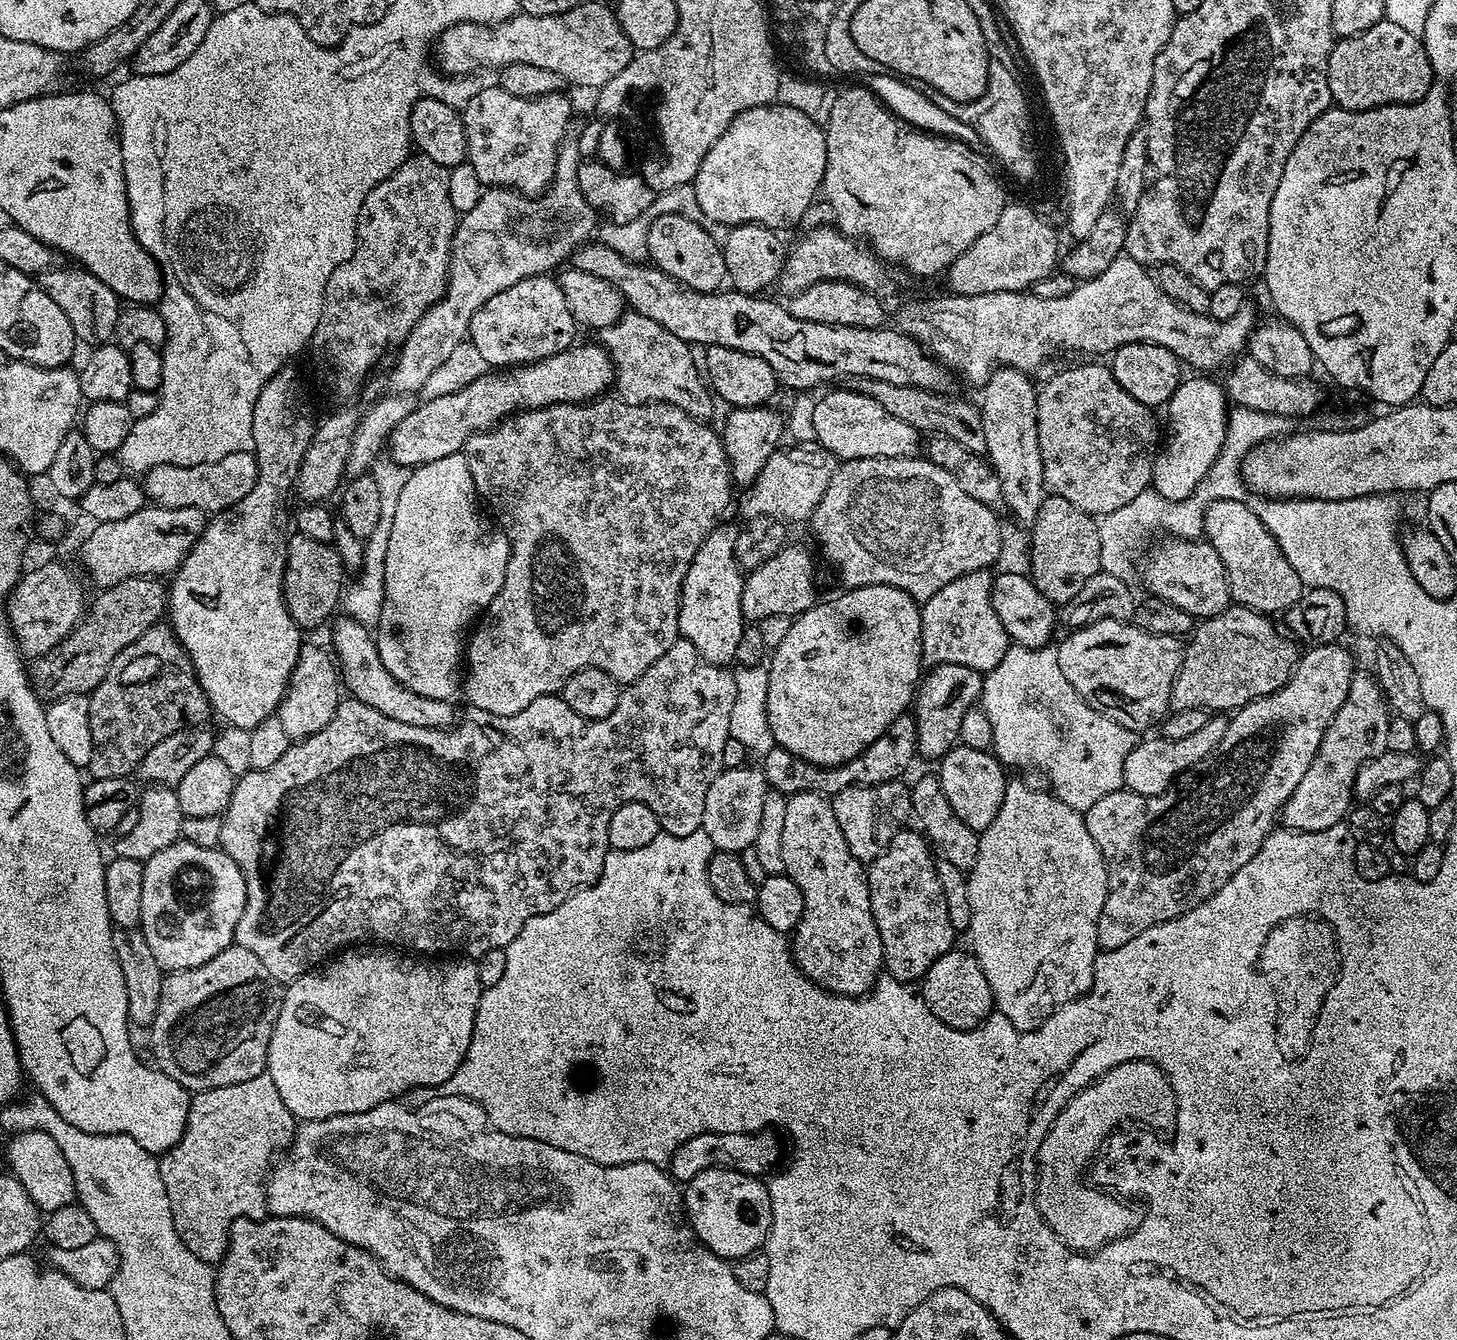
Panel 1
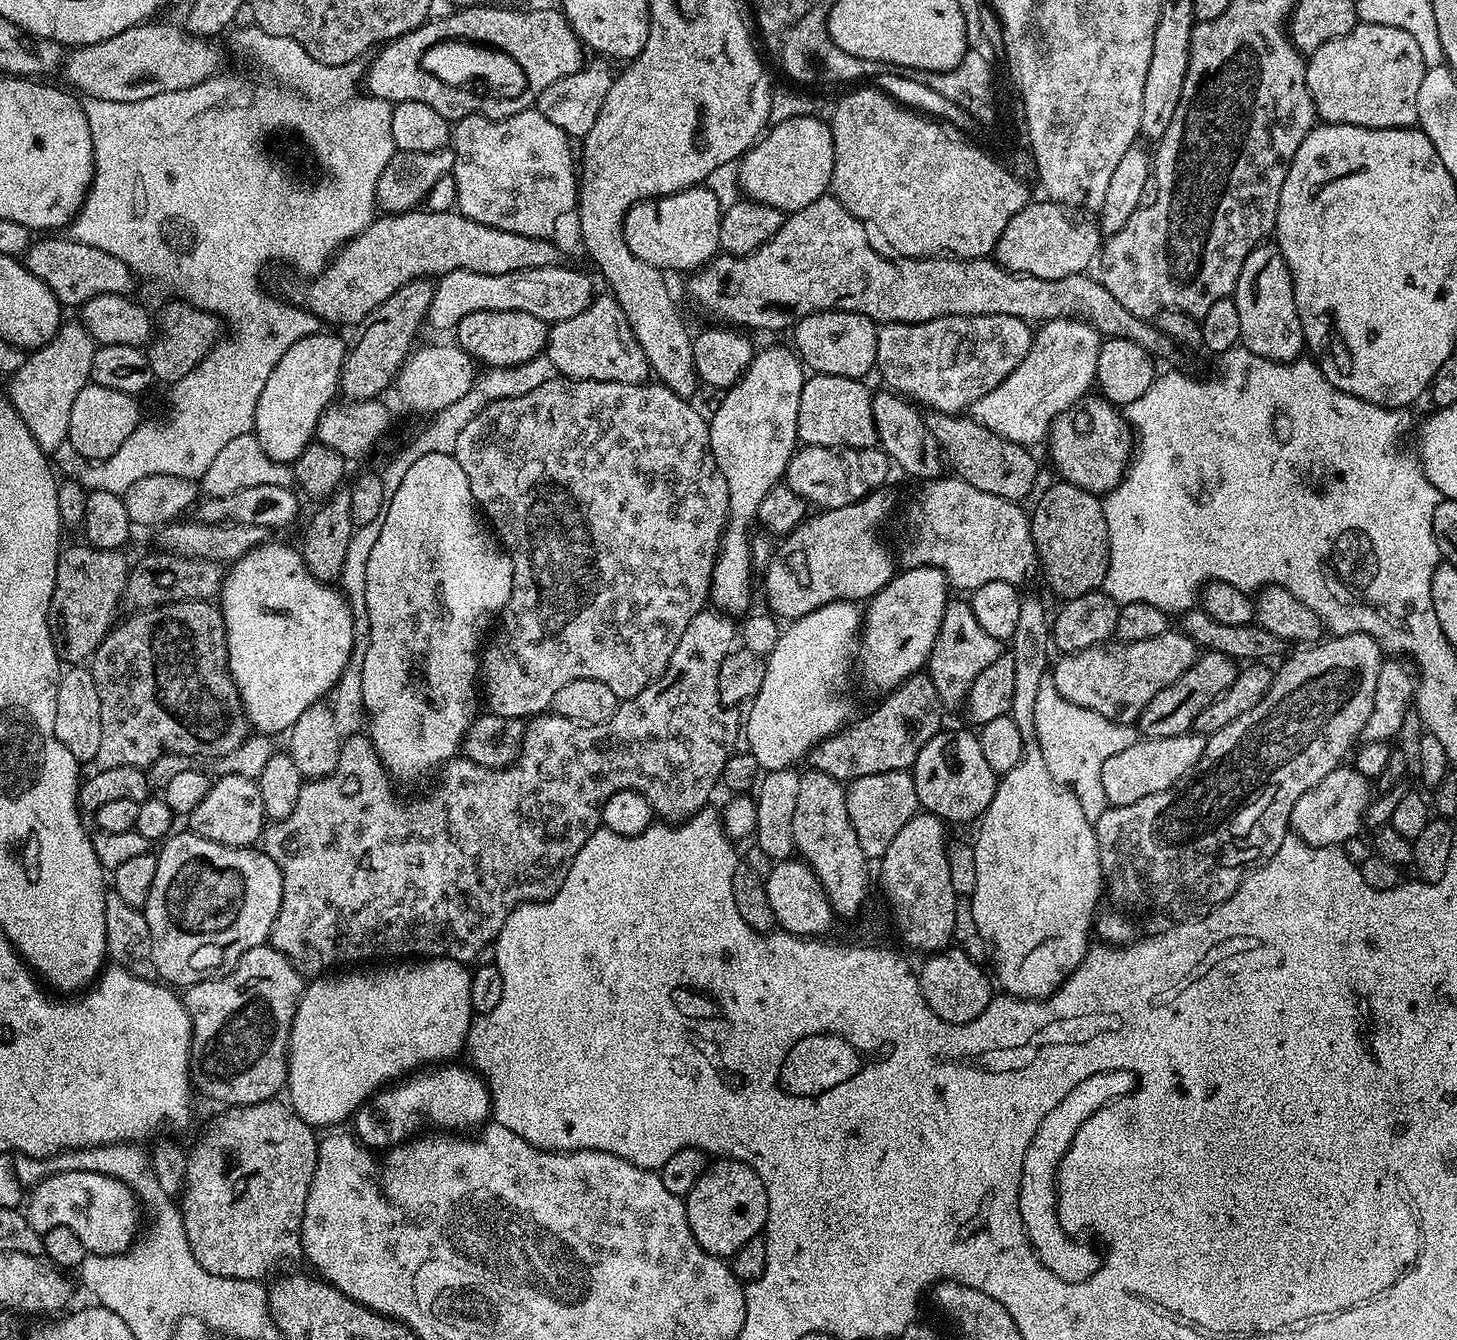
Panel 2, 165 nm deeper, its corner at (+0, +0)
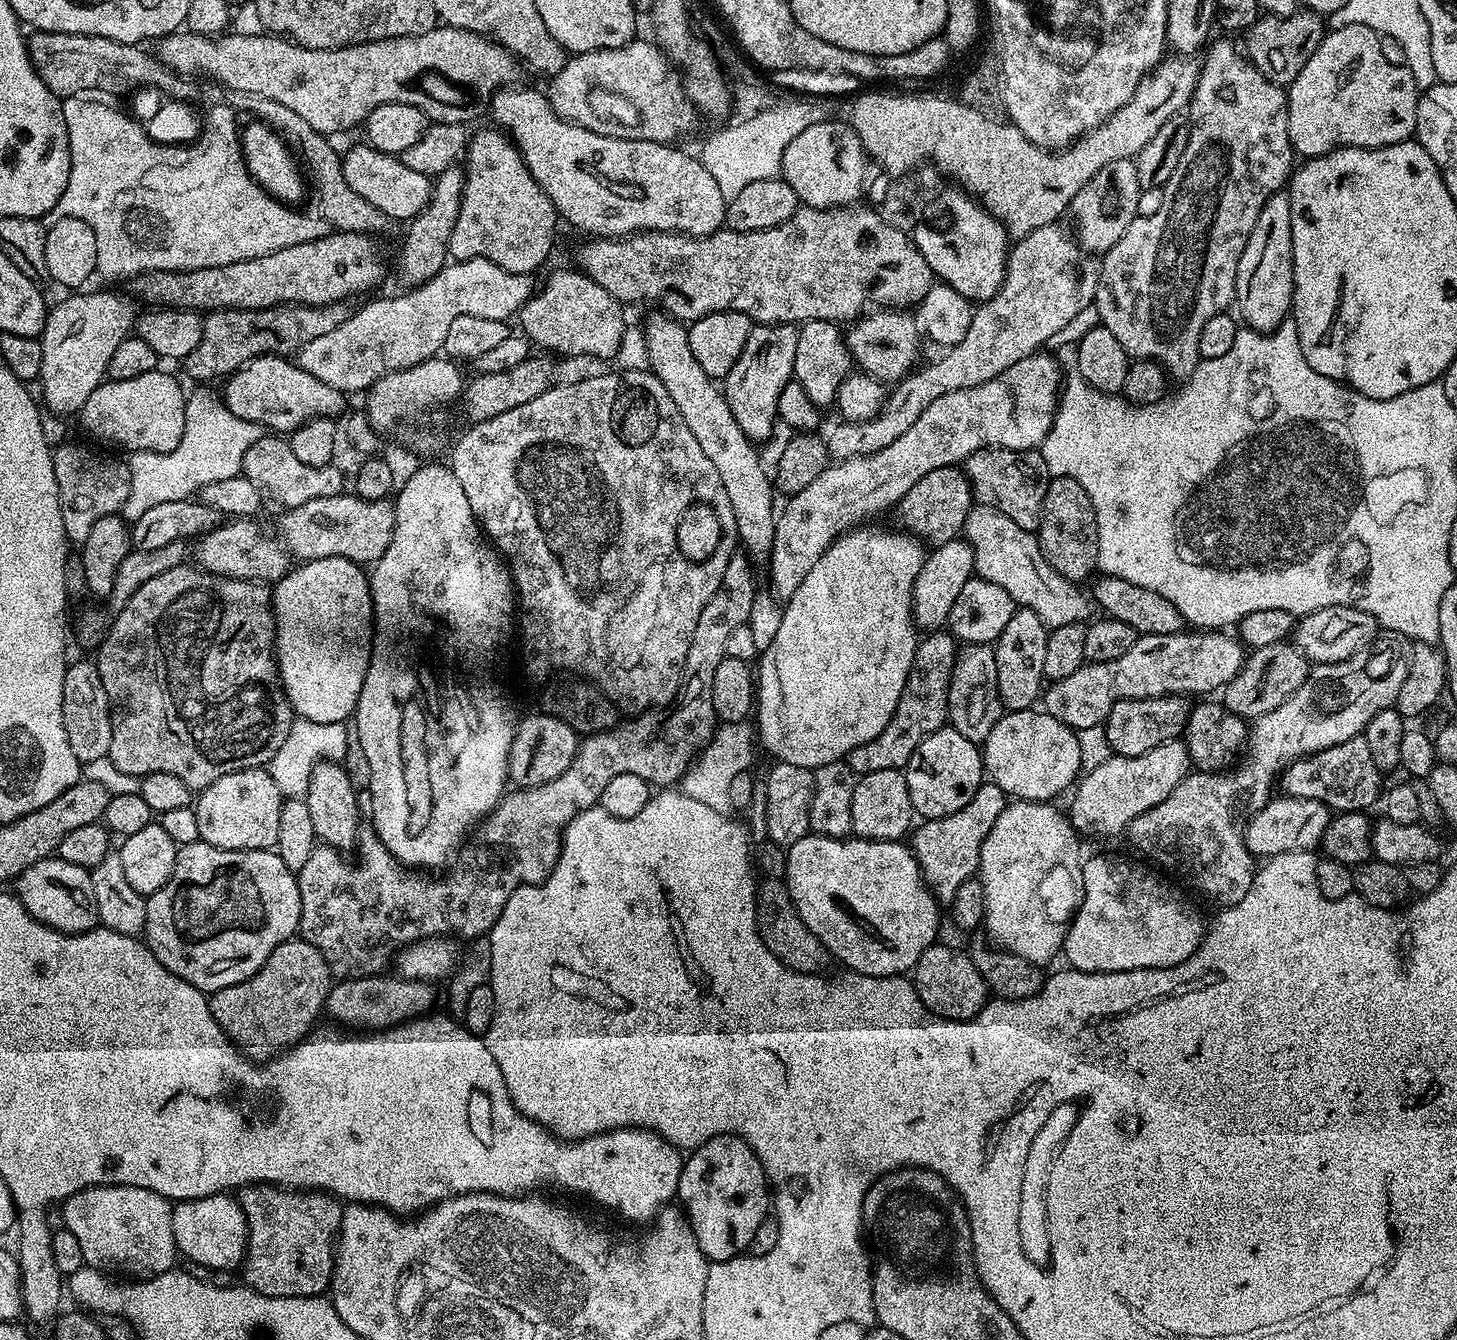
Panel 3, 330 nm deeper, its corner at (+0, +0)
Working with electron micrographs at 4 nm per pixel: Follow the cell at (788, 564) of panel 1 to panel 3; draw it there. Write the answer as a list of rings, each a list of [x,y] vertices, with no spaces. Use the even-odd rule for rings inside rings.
[[[942,466],[938,470],[930,470],[930,474],[910,486],[907,494],[900,499],[898,511],[901,518],[909,524],[907,527],[921,541],[935,546],[957,539],[963,533],[964,523],[973,506],[972,484],[963,467]]]

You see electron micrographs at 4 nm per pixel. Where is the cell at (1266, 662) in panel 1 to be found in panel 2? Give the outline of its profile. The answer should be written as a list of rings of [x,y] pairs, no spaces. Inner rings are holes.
[[[1211,650],[1201,651],[1195,664],[1190,666],[1190,670],[1186,670],[1186,674],[1182,674],[1182,678],[1174,678],[1174,682],[1170,682],[1166,690],[1158,690],[1158,694],[1150,698],[1138,721],[1139,735],[1153,740],[1174,738],[1181,736],[1183,732],[1191,732],[1194,718],[1198,718],[1198,714],[1202,714],[1202,710],[1210,706],[1210,702],[1214,702],[1217,696],[1232,685],[1237,671],[1237,661],[1232,657]]]

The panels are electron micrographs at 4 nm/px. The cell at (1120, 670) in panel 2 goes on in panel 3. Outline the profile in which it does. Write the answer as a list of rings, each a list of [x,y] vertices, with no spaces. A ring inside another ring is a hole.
[[[1185,630],[1161,636],[1140,636],[1114,662],[1085,663],[1067,678],[1051,681],[1042,696],[1043,711],[1079,730],[1103,725],[1110,710],[1123,700],[1149,700],[1155,696],[1183,696],[1223,689],[1238,674],[1246,648],[1224,630]]]

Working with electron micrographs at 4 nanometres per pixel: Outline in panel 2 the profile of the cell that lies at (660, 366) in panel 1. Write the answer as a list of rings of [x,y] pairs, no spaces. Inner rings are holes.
[[[611,294],[597,295],[592,303],[582,310],[582,314],[574,314],[574,318],[557,320],[548,329],[548,346],[546,355],[554,362],[557,373],[561,377],[574,380],[601,380],[602,382],[622,382],[623,384],[642,384],[649,379],[648,359],[640,343],[634,338],[630,322],[618,306],[615,296]]]

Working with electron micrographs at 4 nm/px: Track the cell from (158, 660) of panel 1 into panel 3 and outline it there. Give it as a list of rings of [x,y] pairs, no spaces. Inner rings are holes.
[[[185,562],[176,568],[166,570],[162,574],[158,574],[154,578],[150,578],[150,582],[142,582],[142,586],[138,586],[138,590],[134,590],[134,594],[129,600],[121,606],[115,613],[116,617],[111,617],[110,623],[107,625],[106,631],[95,649],[94,663],[98,674],[102,678],[102,686],[106,686],[106,694],[108,695],[108,708],[112,711],[112,733],[110,734],[110,750],[108,757],[110,762],[114,762],[114,766],[118,766],[118,770],[122,770],[122,774],[134,774],[141,778],[150,774],[174,774],[174,778],[182,778],[182,782],[186,782],[189,788],[199,790],[210,786],[210,782],[218,782],[218,778],[222,778],[222,774],[234,774],[238,770],[246,770],[247,768],[262,768],[267,765],[268,761],[274,758],[274,754],[278,754],[278,746],[282,746],[282,742],[286,742],[286,734],[290,734],[290,726],[294,719],[294,713],[288,695],[284,692],[284,685],[280,683],[280,673],[276,667],[276,654],[274,651],[274,617],[272,614],[272,594],[269,585],[264,582],[254,580],[235,580],[229,576],[216,576],[212,572],[205,572],[199,566],[193,566],[191,563]]]

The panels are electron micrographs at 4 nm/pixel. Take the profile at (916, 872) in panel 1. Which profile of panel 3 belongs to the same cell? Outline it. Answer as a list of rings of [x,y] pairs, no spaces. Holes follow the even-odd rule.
[[[985,782],[980,785],[974,798],[962,806],[962,810],[937,820],[924,820],[921,828],[917,827],[911,833],[910,847],[916,855],[920,872],[928,883],[928,889],[936,895],[941,905],[951,905],[954,894],[958,894],[958,886],[979,873],[982,842],[998,822],[1005,806],[1006,795],[1003,790],[993,782]]]

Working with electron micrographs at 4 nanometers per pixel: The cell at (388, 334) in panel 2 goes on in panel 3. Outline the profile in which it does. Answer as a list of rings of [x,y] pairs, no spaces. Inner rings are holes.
[[[453,166],[442,170],[432,180],[432,193],[421,212],[407,221],[408,233],[404,236],[404,246],[400,250],[400,280],[404,286],[419,286],[434,278],[449,263],[448,247],[450,234],[458,222],[458,214],[464,197],[466,172],[463,167]]]

